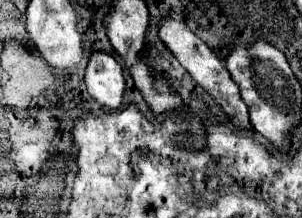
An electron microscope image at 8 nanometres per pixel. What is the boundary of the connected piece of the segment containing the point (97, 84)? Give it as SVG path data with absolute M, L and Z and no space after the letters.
M90 51L84 83L88 93L100 103L110 109L118 109L122 103L124 93L124 77L122 67L116 59L106 51Z

